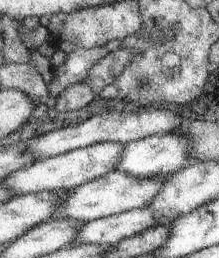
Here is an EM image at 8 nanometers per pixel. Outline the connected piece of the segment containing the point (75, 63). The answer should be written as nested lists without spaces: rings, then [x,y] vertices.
[[[103,46],[90,50],[79,48],[67,54],[65,63],[52,67],[50,93],[57,97],[66,87],[77,82],[85,82],[88,79],[89,70],[108,53],[107,48]]]

